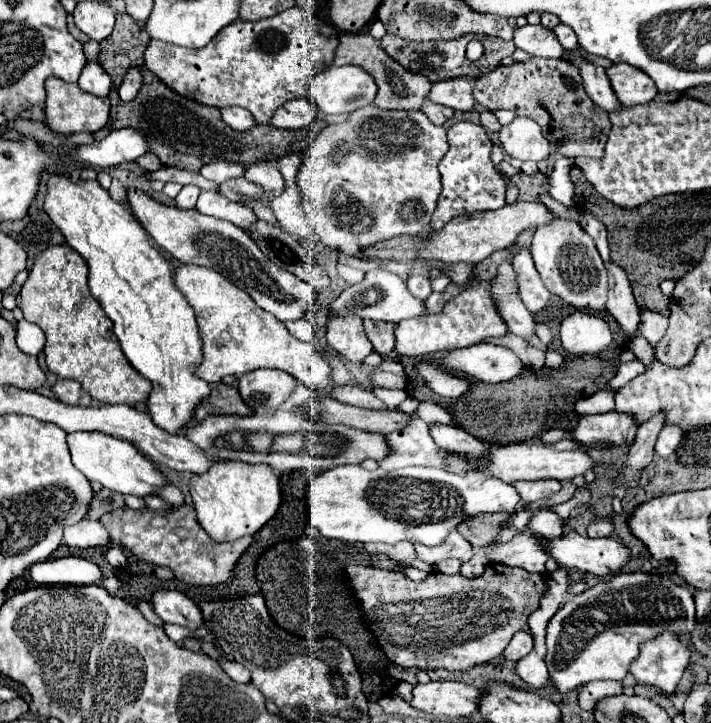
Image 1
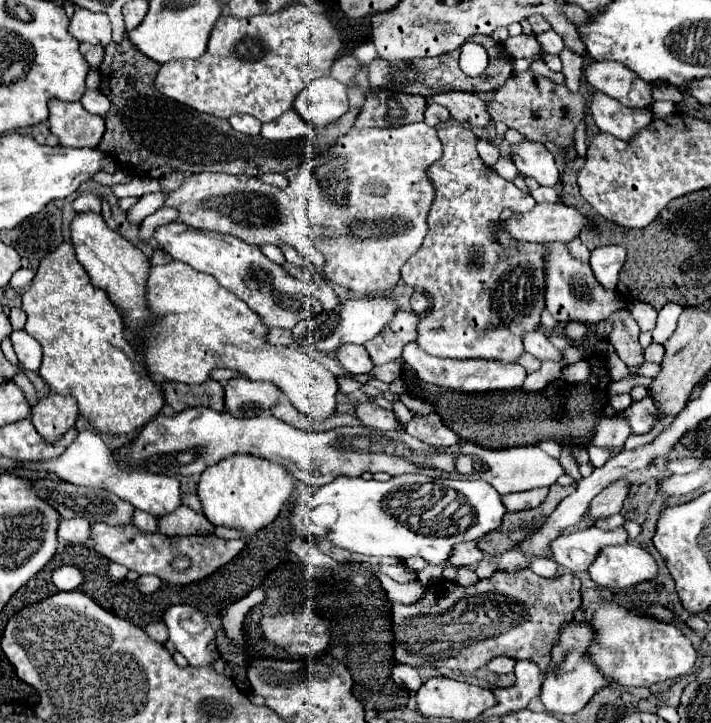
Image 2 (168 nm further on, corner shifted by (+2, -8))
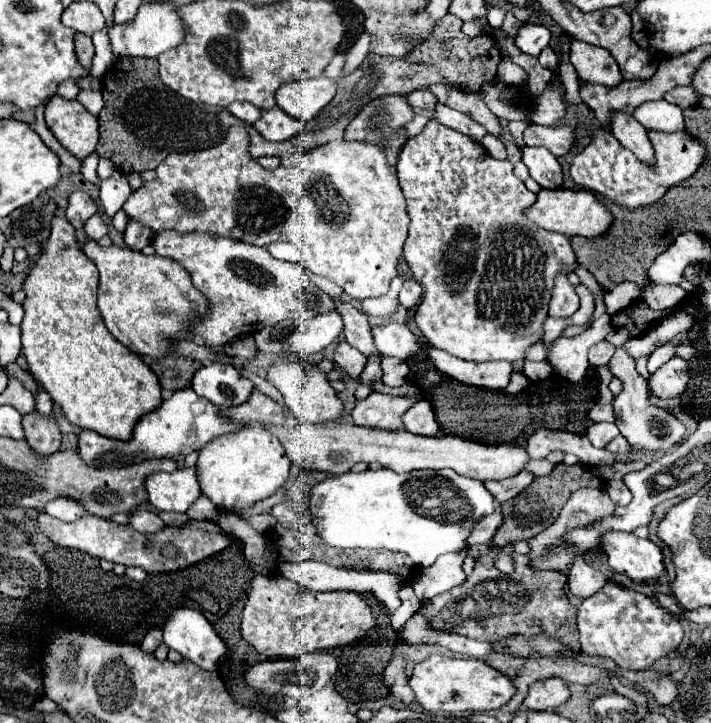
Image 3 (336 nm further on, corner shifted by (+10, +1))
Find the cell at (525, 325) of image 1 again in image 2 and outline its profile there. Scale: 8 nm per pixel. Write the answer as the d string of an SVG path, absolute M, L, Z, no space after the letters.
M534 330L524 334L524 348L528 354L536 356L538 360L550 360L550 362L560 362L562 352L550 344L548 336L542 330Z

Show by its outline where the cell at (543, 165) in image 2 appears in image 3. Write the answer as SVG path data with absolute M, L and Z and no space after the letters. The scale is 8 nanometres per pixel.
M524 147L522 163L528 167L530 177L544 189L558 189L562 185L562 169L556 157L544 147Z

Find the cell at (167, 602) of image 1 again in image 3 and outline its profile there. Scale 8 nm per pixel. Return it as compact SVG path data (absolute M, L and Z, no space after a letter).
M174 609L164 625L164 643L190 659L198 667L216 673L218 661L226 653L224 641L216 635L208 619L196 609Z

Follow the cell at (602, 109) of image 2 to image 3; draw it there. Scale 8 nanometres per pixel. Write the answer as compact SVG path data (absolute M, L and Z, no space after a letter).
M616 111L612 117L610 117L610 131L612 135L626 147L630 149L638 159L646 161L646 163L652 163L652 157L654 157L654 149L650 145L650 139L646 135L646 129L636 123L636 119L624 111Z

